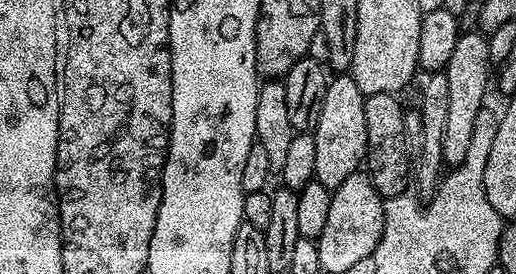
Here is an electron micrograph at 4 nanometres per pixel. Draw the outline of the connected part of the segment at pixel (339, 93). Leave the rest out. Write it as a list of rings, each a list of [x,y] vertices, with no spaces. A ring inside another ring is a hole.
[[[349,73],[335,74],[327,82],[324,109],[320,109],[320,121],[316,121],[312,134],[316,141],[314,177],[317,183],[324,185],[331,193],[363,166],[368,141],[368,129],[364,121],[365,104],[366,96]]]

